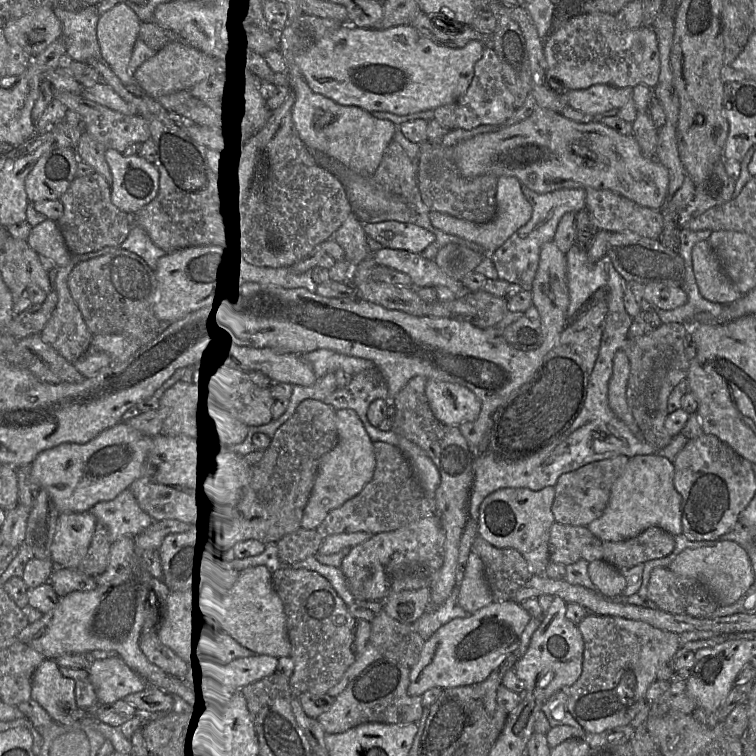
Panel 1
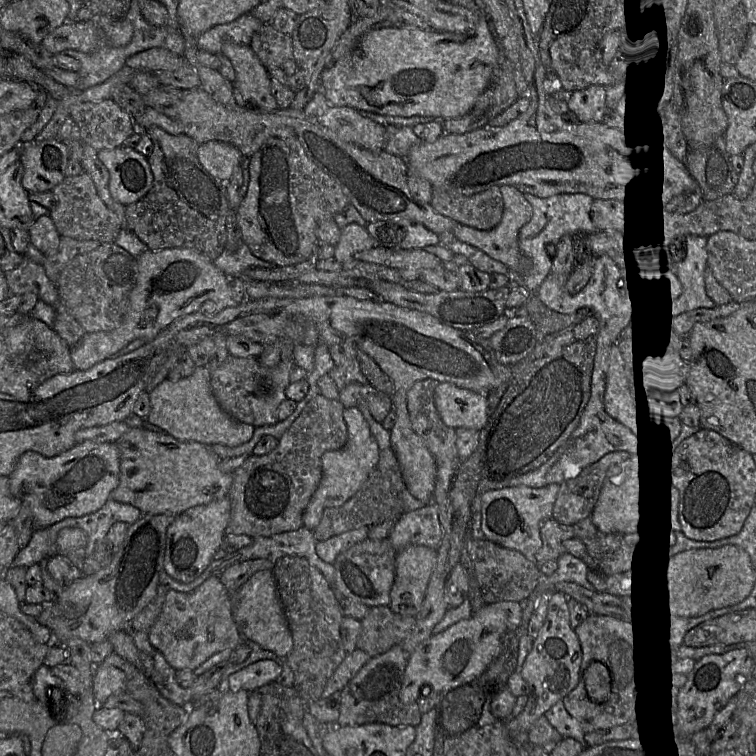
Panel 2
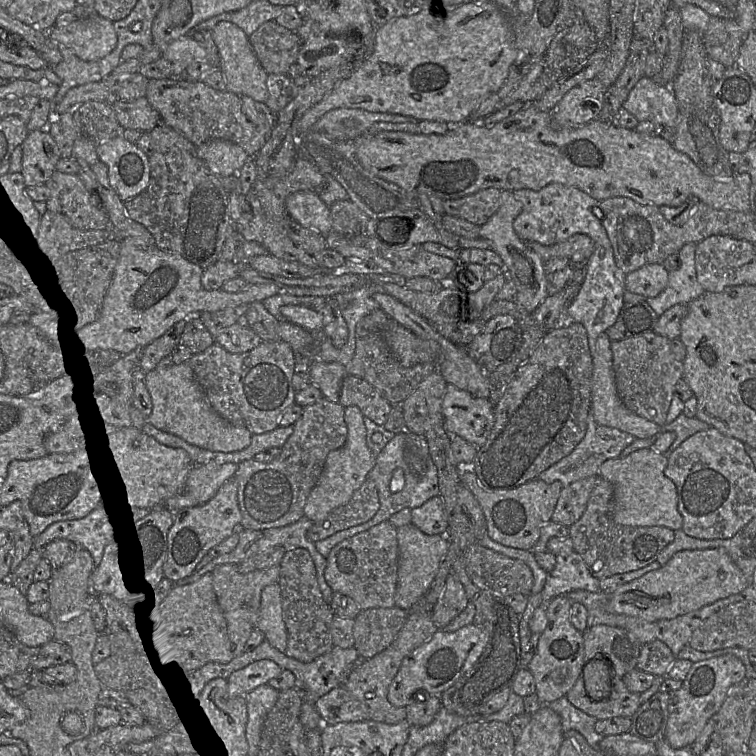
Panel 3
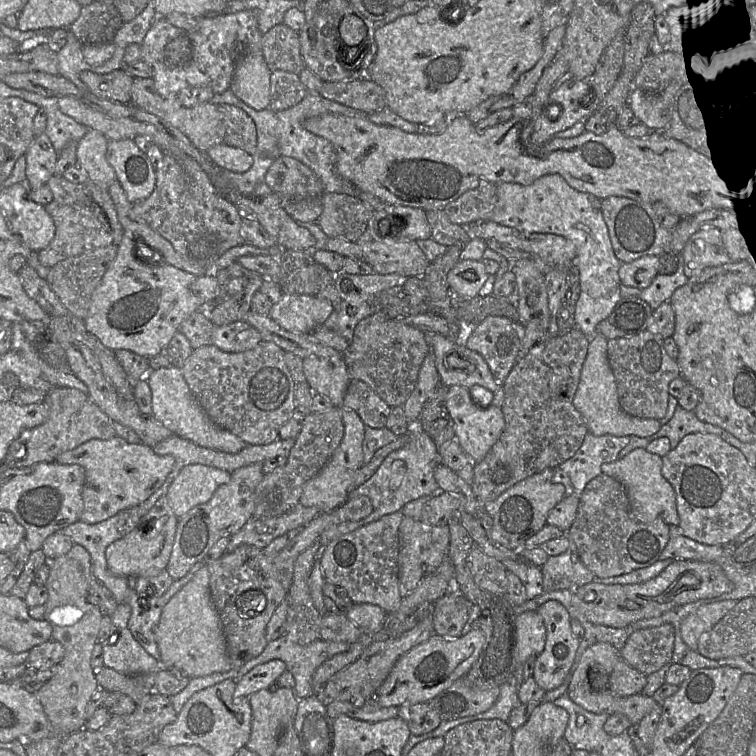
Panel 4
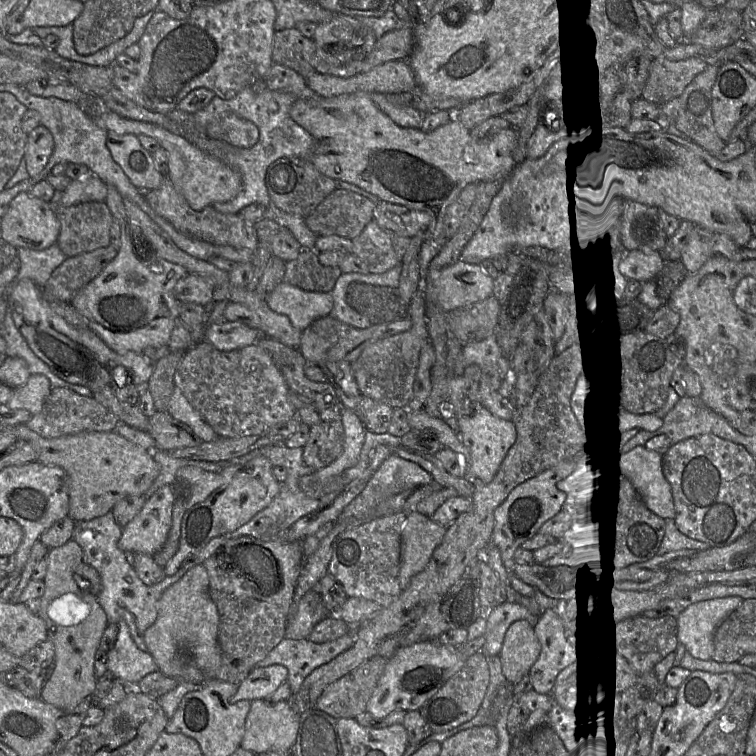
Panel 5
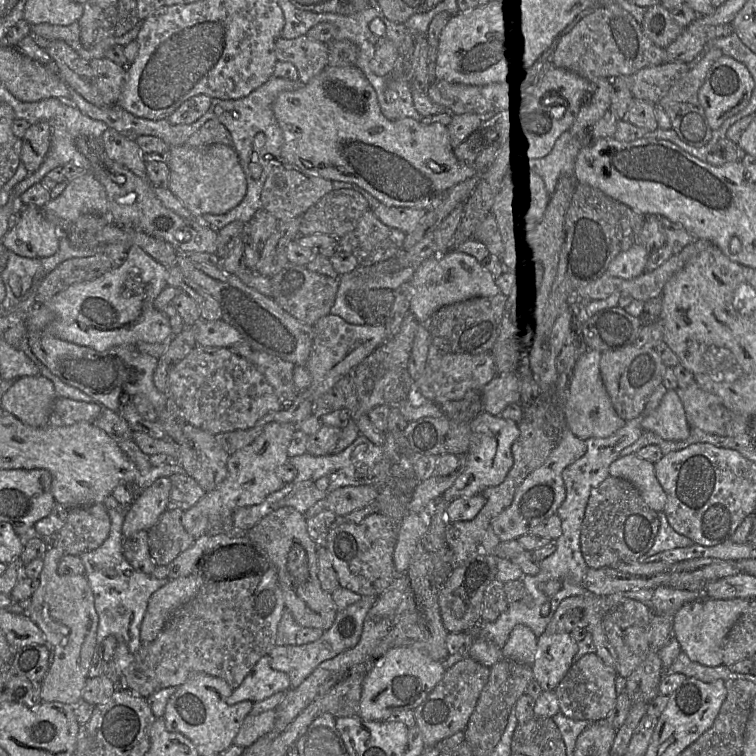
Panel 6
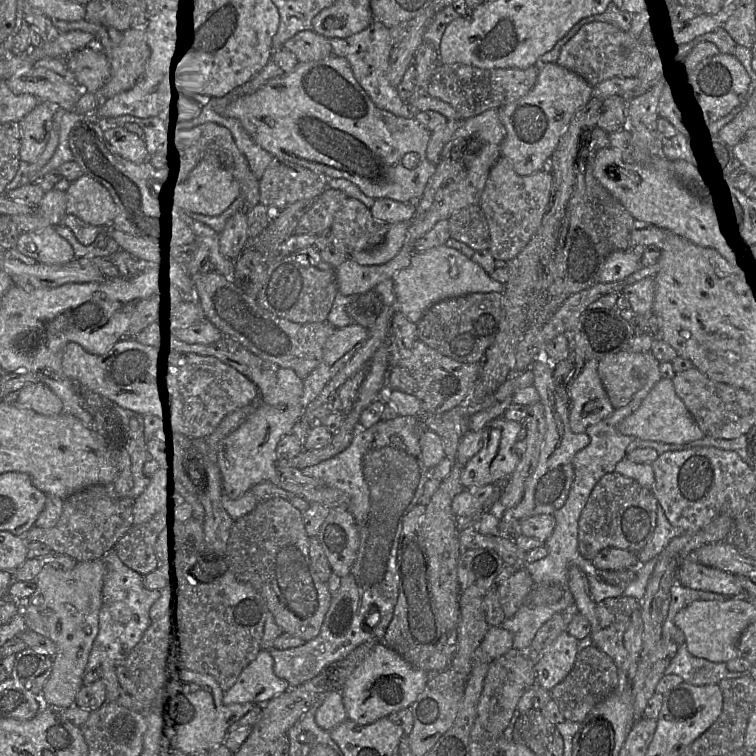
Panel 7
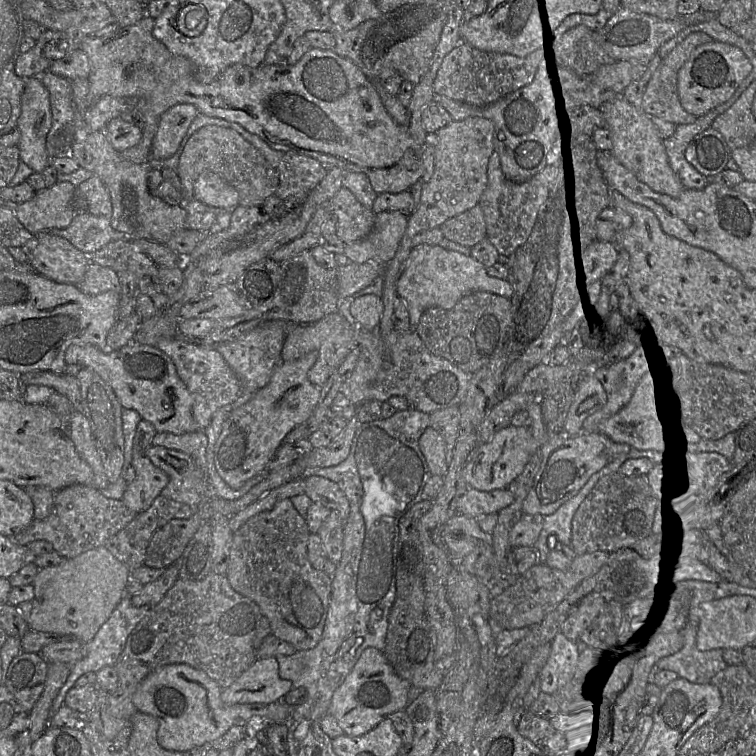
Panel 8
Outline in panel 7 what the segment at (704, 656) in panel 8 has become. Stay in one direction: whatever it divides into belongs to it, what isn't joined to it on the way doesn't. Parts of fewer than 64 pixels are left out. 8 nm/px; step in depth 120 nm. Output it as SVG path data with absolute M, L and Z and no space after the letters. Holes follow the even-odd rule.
M684 643L678 647L676 655L666 668L665 675L668 674L679 675L683 682L695 686L705 686L718 684L722 679L739 678L747 673L729 671L726 663L694 657Z

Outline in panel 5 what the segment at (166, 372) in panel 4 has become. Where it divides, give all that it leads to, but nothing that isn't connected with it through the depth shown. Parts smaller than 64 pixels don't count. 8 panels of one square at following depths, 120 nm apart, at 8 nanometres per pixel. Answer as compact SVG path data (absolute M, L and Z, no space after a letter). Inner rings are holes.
M176 386L169 400L167 412L175 420L189 426L202 441L211 442L218 438L213 428L203 419L201 414Z

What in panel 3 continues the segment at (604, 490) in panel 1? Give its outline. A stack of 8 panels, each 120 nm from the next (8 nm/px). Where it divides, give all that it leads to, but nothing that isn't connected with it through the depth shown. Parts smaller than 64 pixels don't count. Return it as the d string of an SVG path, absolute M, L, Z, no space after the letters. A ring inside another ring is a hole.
M591 476L563 487L551 520L570 527L583 515L599 476Z

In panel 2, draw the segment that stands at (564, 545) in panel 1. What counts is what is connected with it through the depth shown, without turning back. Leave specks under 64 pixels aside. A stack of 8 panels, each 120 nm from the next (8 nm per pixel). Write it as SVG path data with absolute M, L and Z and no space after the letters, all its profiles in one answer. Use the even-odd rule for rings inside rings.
M553 518L545 520L540 528L542 547L535 555L536 563L558 560L565 552L563 543L575 537L573 525L567 525Z

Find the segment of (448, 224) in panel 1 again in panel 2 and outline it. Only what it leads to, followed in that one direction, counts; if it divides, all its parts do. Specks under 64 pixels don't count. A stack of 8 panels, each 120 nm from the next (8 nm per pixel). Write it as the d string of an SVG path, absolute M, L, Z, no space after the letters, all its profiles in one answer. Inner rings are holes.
M502 185L500 186L500 191L503 198L504 209L501 221L496 227L490 230L479 230L458 223L451 232L451 235L459 241L468 243L473 247L482 250L491 258L504 263L509 269L507 275L509 281L513 280L518 282L518 276L527 272L531 267L530 261L526 259L520 251L518 236L521 227L531 220L533 208L525 199L524 194L517 188L509 185Z

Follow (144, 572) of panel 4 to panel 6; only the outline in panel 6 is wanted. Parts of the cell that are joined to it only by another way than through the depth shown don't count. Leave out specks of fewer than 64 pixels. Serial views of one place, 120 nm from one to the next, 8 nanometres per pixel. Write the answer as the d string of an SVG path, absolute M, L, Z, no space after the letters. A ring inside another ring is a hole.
M160 477L140 491L131 506L126 509L122 535L128 538L138 531L148 531L167 510L171 483L168 477Z

